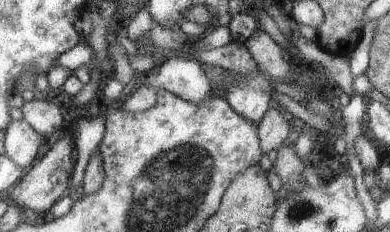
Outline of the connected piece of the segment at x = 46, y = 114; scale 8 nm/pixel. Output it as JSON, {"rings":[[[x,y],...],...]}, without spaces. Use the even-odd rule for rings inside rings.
{"rings":[[[35,96],[30,101],[25,101],[21,105],[20,111],[22,118],[42,138],[52,134],[55,130],[62,129],[63,119],[59,107],[52,102],[46,101],[43,96]]]}

